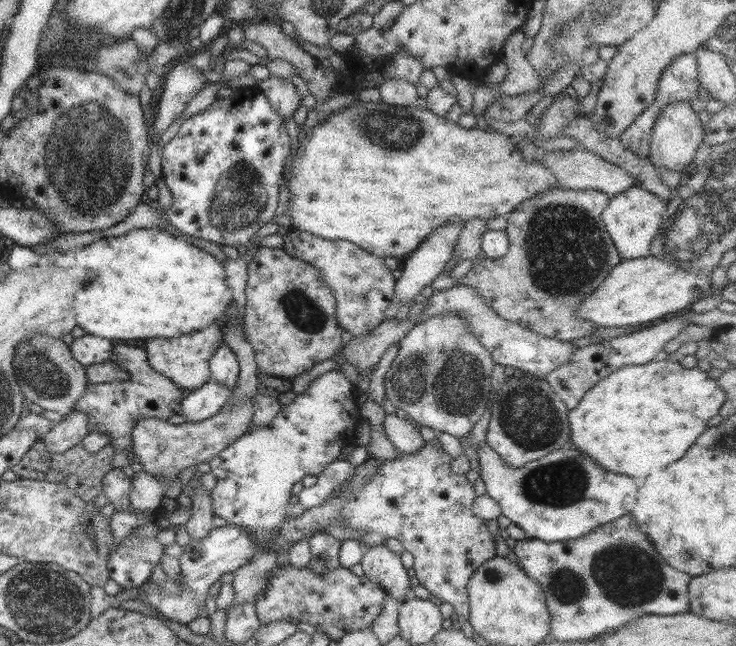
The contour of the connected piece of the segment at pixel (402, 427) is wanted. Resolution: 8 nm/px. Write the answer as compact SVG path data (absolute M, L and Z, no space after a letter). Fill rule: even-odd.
M395 413L384 417L383 427L393 446L400 453L410 454L420 450L425 443L419 429L411 420L398 418Z

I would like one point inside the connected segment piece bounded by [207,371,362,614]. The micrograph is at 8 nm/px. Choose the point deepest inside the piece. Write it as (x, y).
(254, 475)

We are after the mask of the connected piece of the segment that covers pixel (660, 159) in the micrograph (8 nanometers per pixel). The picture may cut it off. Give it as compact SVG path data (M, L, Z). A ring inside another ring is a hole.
M677 100L672 104L667 104L663 106L653 126L648 157L655 167L663 166L672 172L681 174L692 166L698 146L703 143L704 133L705 126L701 123L698 113L690 106L690 102Z

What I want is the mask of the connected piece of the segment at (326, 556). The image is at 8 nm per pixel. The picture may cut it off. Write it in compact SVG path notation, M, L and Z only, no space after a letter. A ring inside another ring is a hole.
M318 532L310 536L307 541L311 546L312 558L308 564L313 571L324 574L339 566L339 548L341 539L334 538L329 534Z

